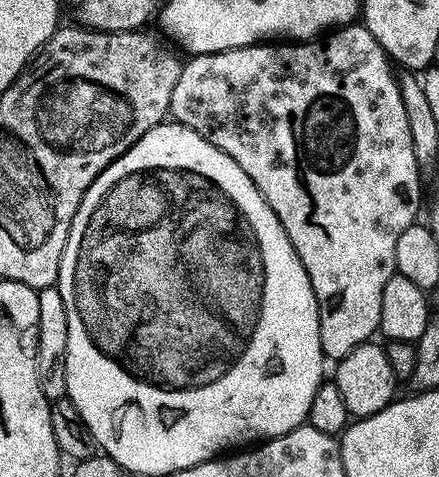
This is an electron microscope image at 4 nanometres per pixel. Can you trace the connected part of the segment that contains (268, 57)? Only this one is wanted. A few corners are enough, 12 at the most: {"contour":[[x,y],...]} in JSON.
{"contour":[[388,53],[192,56],[171,115],[230,154],[310,278],[377,335],[422,169]]}

